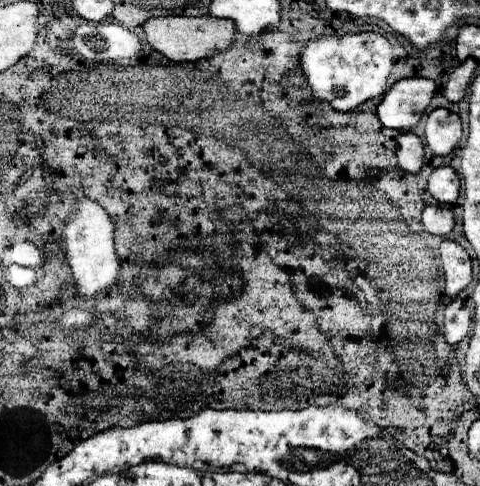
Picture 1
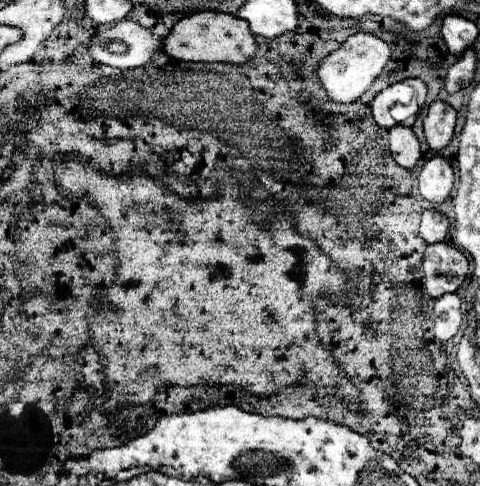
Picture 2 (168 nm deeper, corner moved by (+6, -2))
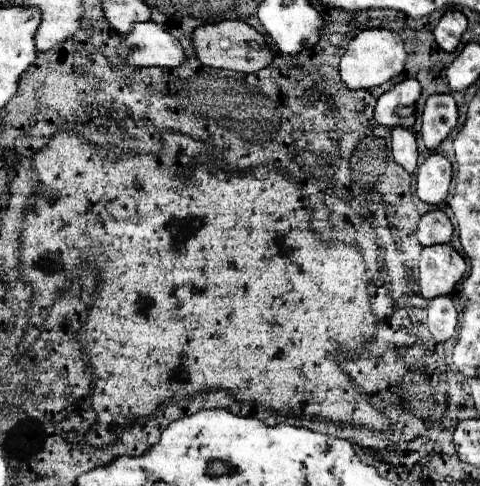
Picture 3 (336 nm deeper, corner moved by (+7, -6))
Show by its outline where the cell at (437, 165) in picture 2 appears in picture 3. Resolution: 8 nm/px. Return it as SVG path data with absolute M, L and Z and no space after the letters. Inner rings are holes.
M430 153L430 157L418 167L416 195L420 201L438 205L446 199L452 181L452 165L440 153Z

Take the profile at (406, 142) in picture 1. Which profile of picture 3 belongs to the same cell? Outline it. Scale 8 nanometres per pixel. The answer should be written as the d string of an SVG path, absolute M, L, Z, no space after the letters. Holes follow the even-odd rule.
M404 127L392 129L392 157L408 173L414 173L418 163L418 149L416 149L416 137L410 129Z

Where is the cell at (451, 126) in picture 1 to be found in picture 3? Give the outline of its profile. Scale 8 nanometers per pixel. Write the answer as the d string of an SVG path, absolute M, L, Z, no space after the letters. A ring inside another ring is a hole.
M450 93L430 95L422 113L422 139L428 149L436 149L458 123L458 107Z

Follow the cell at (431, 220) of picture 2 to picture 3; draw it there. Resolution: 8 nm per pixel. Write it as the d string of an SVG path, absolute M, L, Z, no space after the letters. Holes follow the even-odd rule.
M440 209L424 213L416 229L416 237L424 247L438 245L438 243L450 243L452 233L454 233L454 227L448 215Z

